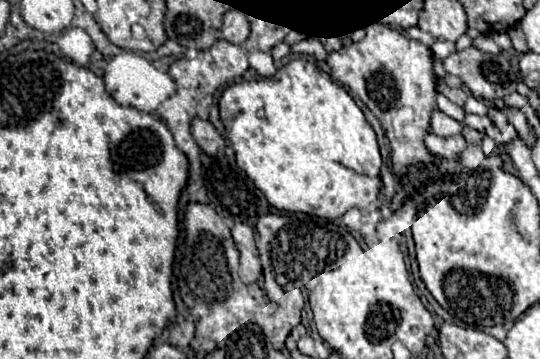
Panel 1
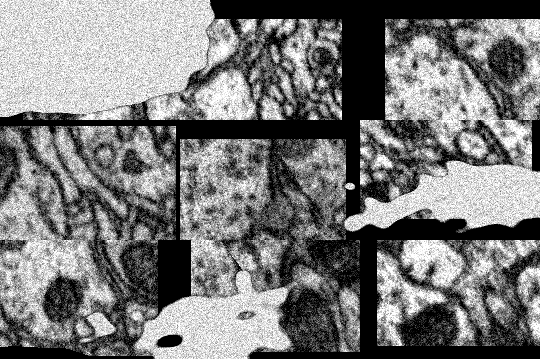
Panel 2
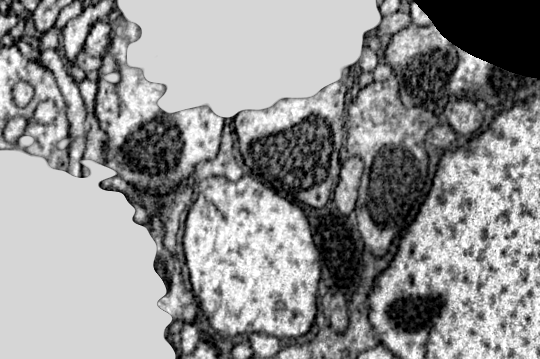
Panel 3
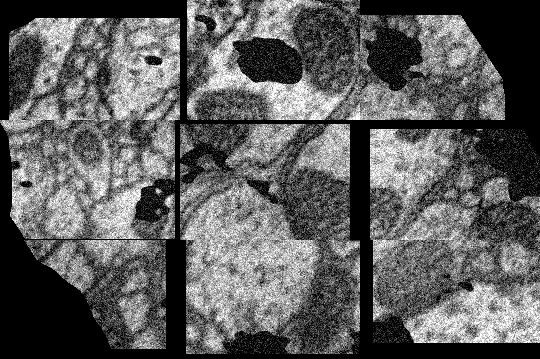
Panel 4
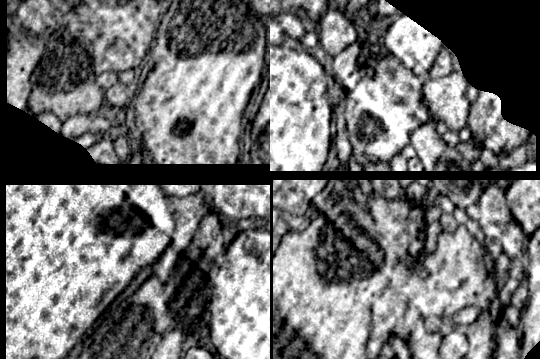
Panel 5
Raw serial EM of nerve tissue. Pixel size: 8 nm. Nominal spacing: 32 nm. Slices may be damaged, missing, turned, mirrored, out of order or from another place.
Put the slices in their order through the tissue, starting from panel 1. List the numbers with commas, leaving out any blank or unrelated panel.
1, 2, 3, 4, 5

